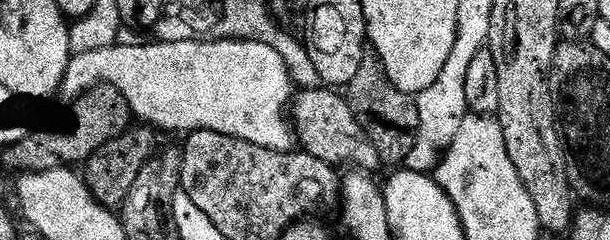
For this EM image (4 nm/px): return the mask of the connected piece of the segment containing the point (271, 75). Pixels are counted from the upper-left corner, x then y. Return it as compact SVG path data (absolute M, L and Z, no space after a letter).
M219 39L215 42L182 40L179 43L147 41L137 48L111 45L72 54L59 91L67 101L74 101L100 83L116 87L121 97L125 97L132 116L160 132L212 131L232 135L265 149L292 150L293 127L289 122L289 104L293 99L291 74L285 69L285 61L281 61L275 50L264 43L245 39Z

